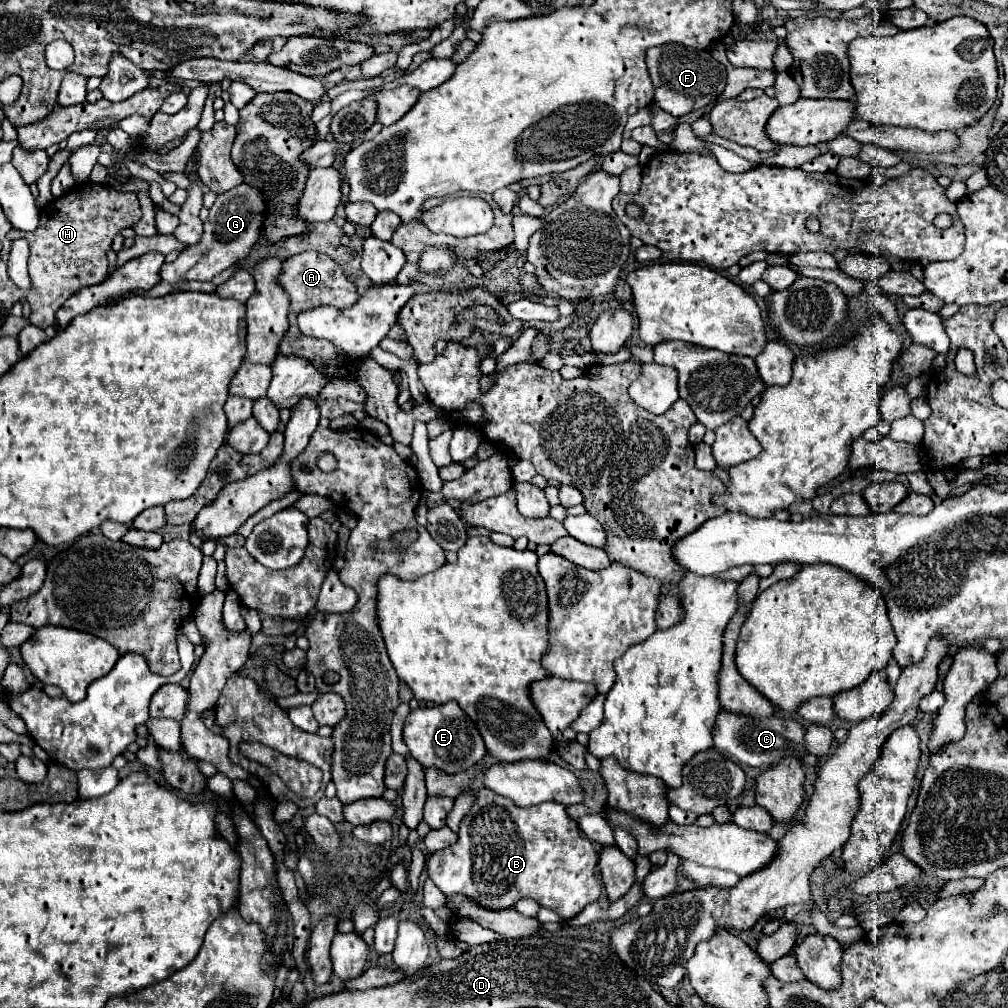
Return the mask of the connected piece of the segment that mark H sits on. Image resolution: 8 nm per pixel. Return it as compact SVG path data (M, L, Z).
M83 182L83 184L77 184L73 190L69 190L65 196L61 196L61 198L49 202L45 208L41 208L39 228L35 232L25 232L23 234L23 232L11 230L3 240L3 250L9 250L11 242L17 240L17 238L25 238L29 242L29 248L31 248L29 276L31 276L33 286L29 290L25 290L25 300L31 307L30 322L39 326L39 328L49 328L51 326L51 328L59 330L59 324L55 320L55 312L81 286L99 284L107 278L107 274L109 274L107 252L111 250L113 238L117 236L117 232L121 228L131 228L139 218L141 218L141 208L139 208L139 200L133 192L119 192L119 190L115 190L111 186L105 186L105 184Z

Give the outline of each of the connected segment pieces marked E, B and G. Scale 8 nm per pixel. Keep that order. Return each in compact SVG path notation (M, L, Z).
M447 702L443 706L433 708L417 708L405 720L403 740L409 752L421 762L425 768L439 768L449 774L465 772L467 768L479 764L485 758L483 740L479 736L477 726L469 720L469 716L459 708L457 702Z
M477 788L471 812L461 820L457 842L443 848L441 852L429 854L427 874L445 896L455 892L465 894L469 900L475 900L479 906L491 910L511 908L515 900L529 896L539 904L555 910L561 918L573 918L589 902L595 902L603 892L603 886L595 876L597 858L599 856L593 844L583 838L579 826L575 824L575 818L569 816L567 806L559 802L547 802L539 806L519 808L509 798L503 798L487 788Z
M239 184L231 192L223 192L217 196L215 204L209 210L209 218L205 222L205 232L199 244L187 246L175 262L165 262L161 266L161 280L175 284L175 282L209 282L223 270L237 264L245 258L259 238L259 226L263 222L263 196L255 192L249 184Z

